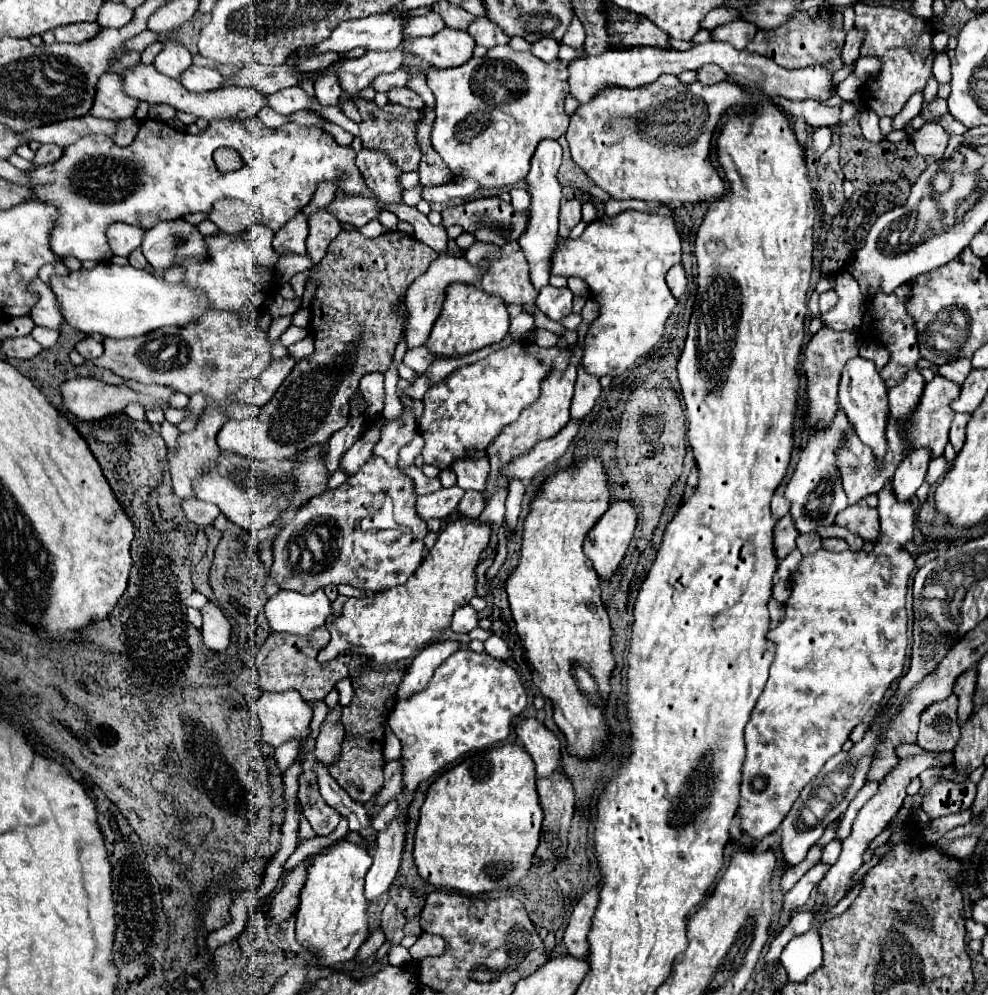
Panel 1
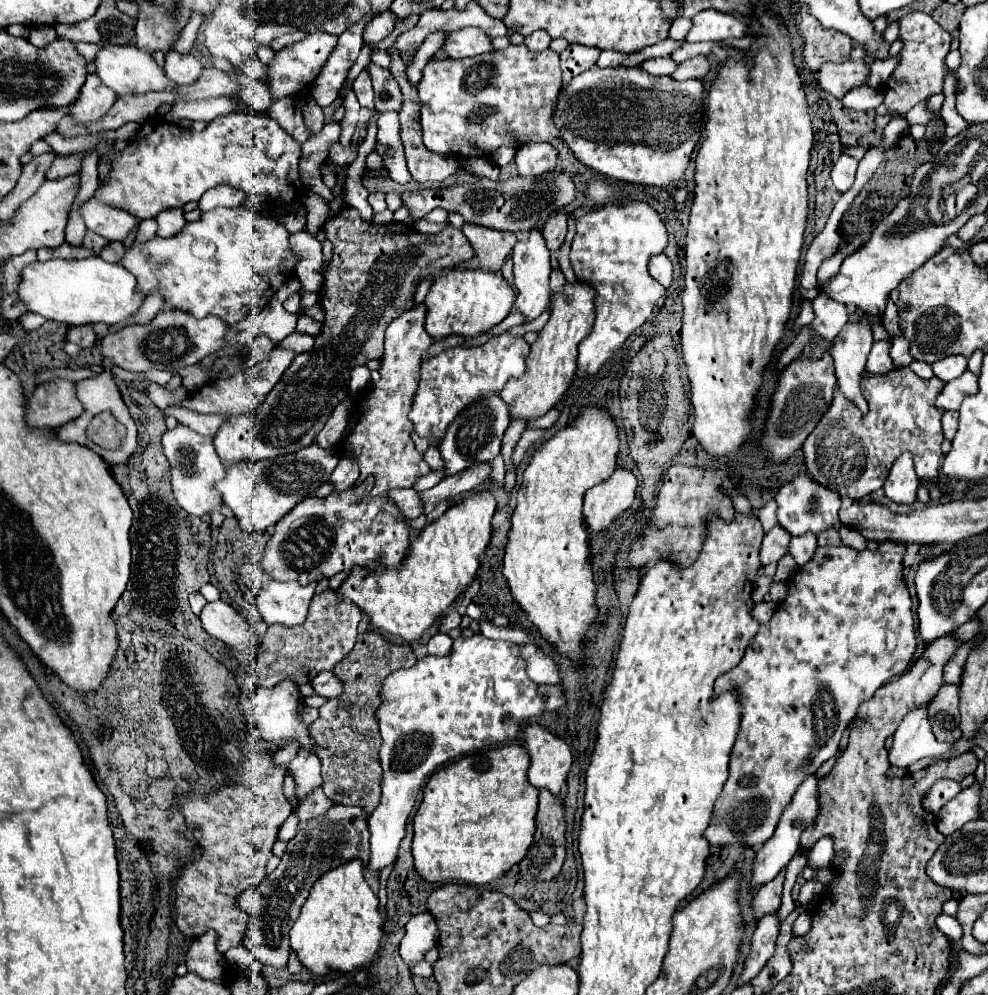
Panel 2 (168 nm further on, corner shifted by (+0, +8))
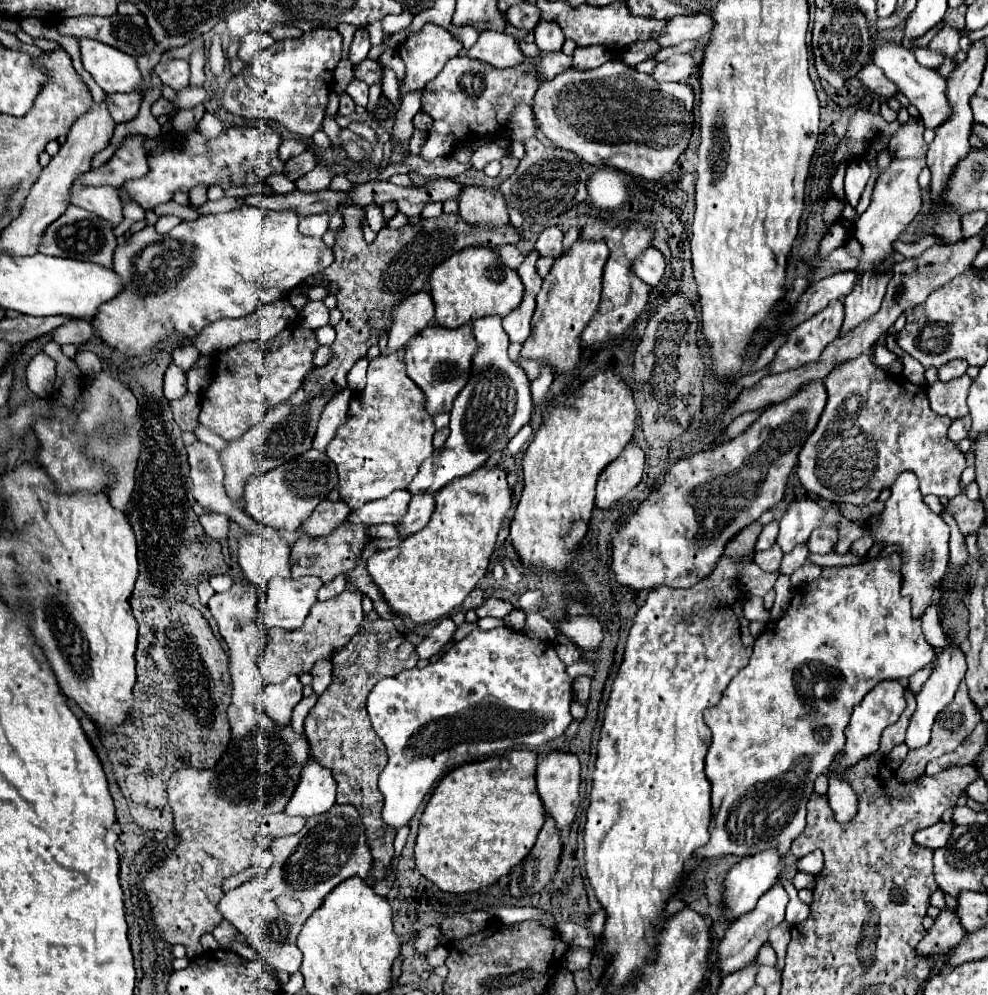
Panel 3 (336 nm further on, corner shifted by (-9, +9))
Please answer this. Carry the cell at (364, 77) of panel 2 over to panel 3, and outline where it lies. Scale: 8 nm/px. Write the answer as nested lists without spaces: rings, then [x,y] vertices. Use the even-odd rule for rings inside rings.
[[[354,79],[346,89],[346,93],[356,101],[356,105],[362,105],[362,107],[368,105],[368,91],[370,91],[370,85],[362,83],[360,79]]]

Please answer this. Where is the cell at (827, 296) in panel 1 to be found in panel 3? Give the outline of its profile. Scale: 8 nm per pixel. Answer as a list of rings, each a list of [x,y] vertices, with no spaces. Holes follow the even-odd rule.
[[[834,301],[826,309],[818,311],[806,323],[792,329],[788,341],[776,353],[772,361],[772,373],[782,373],[798,367],[806,367],[820,357],[826,343],[832,343],[842,327],[842,303]]]

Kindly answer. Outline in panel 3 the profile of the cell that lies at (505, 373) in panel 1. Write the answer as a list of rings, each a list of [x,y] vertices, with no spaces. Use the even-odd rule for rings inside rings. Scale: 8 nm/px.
[[[472,325],[458,327],[454,331],[444,327],[426,327],[406,343],[406,373],[426,395],[426,413],[450,413],[458,391],[470,377],[470,363],[478,353],[478,343],[472,337]]]

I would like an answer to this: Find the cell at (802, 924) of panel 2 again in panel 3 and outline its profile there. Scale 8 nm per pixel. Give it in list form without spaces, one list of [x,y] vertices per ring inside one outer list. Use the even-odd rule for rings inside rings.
[[[764,943],[764,945],[762,945],[756,961],[762,963],[762,965],[776,965],[776,951],[772,949],[770,943]]]

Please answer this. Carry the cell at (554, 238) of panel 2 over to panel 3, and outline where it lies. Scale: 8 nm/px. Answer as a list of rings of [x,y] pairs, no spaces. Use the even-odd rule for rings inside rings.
[[[548,227],[540,233],[536,241],[536,249],[542,257],[560,257],[562,255],[562,239],[564,231],[560,227]]]

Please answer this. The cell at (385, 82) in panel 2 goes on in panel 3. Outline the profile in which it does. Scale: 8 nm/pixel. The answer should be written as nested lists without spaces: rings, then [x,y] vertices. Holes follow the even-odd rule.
[[[364,59],[362,63],[354,65],[354,75],[356,75],[356,79],[366,81],[368,85],[382,85],[384,69],[380,67],[378,61],[374,61],[374,59]]]

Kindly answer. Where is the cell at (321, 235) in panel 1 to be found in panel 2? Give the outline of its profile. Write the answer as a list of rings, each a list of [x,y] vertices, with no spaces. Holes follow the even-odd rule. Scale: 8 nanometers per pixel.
[[[307,192],[303,196],[303,204],[307,206],[307,230],[317,236],[319,232],[319,226],[325,222],[327,218],[327,200],[319,198],[317,194],[313,192]]]

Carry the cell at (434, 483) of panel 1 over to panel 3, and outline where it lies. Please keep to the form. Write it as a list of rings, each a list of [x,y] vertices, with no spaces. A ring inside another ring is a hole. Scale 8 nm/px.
[[[402,347],[388,357],[378,357],[368,365],[368,385],[354,395],[350,419],[330,441],[326,453],[338,469],[340,497],[358,509],[370,501],[388,497],[396,489],[410,485],[418,467],[432,455],[434,423],[424,411],[424,393],[406,375]]]

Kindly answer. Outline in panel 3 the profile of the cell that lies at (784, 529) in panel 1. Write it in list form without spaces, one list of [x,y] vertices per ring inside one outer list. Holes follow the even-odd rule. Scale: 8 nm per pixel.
[[[772,545],[770,549],[756,553],[754,563],[760,565],[760,569],[764,569],[764,571],[778,571],[778,569],[780,569],[780,561],[782,561],[782,557],[784,557],[782,549],[780,549],[778,545]]]

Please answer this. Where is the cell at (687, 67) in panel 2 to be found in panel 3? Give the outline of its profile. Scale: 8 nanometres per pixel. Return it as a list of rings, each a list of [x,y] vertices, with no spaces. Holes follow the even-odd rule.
[[[672,55],[668,61],[658,63],[656,69],[652,71],[656,81],[684,81],[696,87],[700,85],[698,73],[700,65],[694,61],[692,55]]]

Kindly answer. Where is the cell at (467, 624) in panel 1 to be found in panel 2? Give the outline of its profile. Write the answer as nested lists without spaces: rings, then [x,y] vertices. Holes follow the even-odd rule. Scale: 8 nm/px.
[[[451,612],[451,614],[447,614],[447,616],[441,620],[439,630],[441,630],[443,634],[447,634],[447,632],[451,632],[453,628],[457,628],[457,626],[459,626],[459,622],[461,622],[461,616],[459,616],[457,612]]]

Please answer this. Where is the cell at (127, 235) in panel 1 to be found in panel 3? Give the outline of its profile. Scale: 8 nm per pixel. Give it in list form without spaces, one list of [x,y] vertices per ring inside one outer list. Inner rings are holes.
[[[74,187],[70,203],[82,207],[112,225],[122,223],[122,203],[114,187]]]

